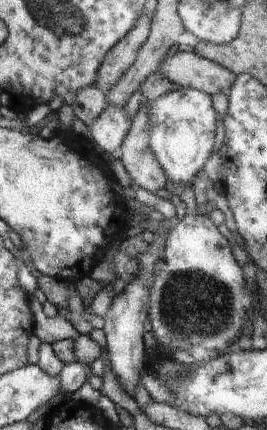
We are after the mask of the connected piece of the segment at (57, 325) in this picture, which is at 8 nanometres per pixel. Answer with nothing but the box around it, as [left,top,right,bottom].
[30,294,81,344]

